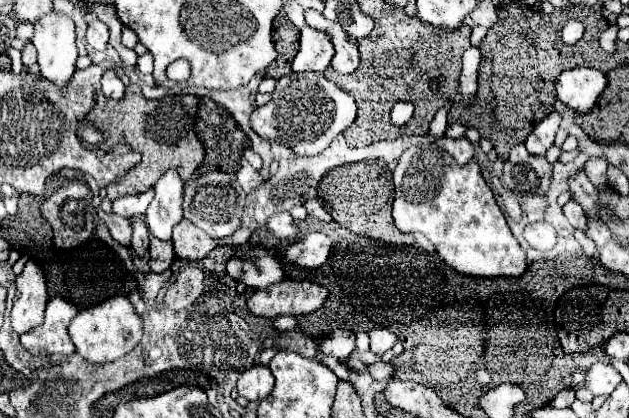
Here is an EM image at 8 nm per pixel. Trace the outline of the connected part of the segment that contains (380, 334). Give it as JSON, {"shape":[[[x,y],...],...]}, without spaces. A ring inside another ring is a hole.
{"shape":[[[373,330],[369,332],[369,338],[371,338],[371,352],[377,356],[385,354],[397,342],[397,336],[391,334],[389,330]]]}

